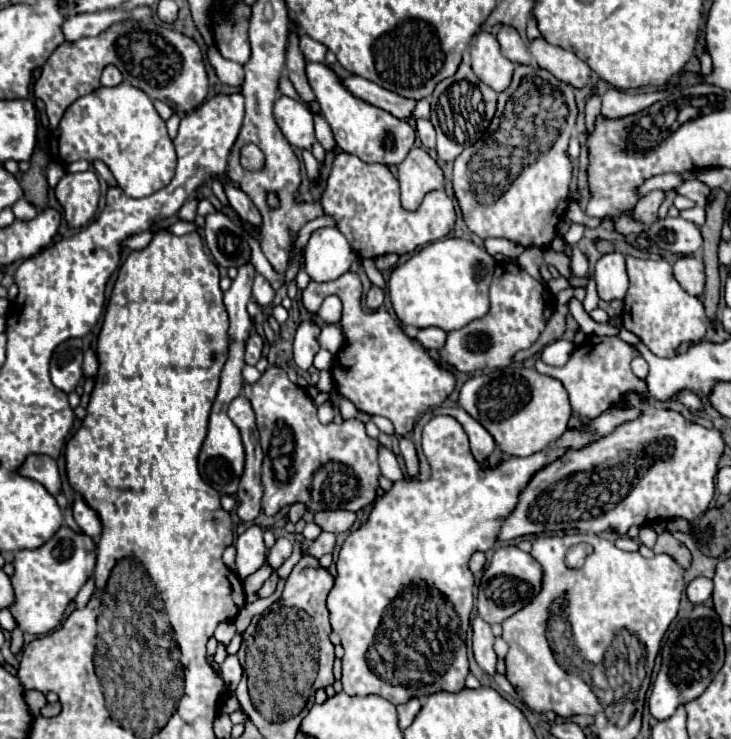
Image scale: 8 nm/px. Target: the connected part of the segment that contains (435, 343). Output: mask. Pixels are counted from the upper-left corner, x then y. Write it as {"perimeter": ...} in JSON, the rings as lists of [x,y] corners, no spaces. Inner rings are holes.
{"perimeter":[[[426,327],[418,331],[418,341],[426,347],[426,349],[442,349],[446,343],[446,331],[438,329],[438,327]]]}

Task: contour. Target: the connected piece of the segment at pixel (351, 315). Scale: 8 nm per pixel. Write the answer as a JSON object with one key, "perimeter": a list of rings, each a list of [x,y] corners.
{"perimeter":[[[348,271],[340,279],[328,283],[310,281],[308,289],[302,291],[302,303],[306,311],[314,315],[318,313],[318,303],[322,303],[328,295],[340,297],[344,307],[340,329],[344,331],[346,343],[336,353],[330,367],[336,391],[350,399],[358,411],[388,417],[394,423],[396,435],[408,435],[424,411],[440,407],[454,391],[454,373],[442,369],[416,339],[404,333],[388,311],[370,311],[362,305],[362,281],[358,273]]]}

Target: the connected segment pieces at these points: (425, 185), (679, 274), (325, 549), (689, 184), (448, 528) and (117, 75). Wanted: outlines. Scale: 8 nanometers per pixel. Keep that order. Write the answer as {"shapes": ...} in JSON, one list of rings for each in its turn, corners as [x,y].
{"shapes":[[[[410,149],[406,159],[396,165],[400,199],[406,211],[416,211],[428,191],[444,189],[446,179],[426,149]]],[[[694,255],[680,257],[674,263],[674,277],[684,291],[688,291],[694,297],[702,297],[706,275],[704,275],[704,263],[700,257],[694,257]]],[[[322,533],[306,551],[314,557],[322,557],[326,553],[332,553],[334,545],[336,545],[336,535],[334,533]]],[[[682,173],[682,175],[686,177],[686,183],[682,183],[682,185],[678,187],[678,193],[680,193],[680,195],[686,195],[686,197],[692,199],[694,203],[698,203],[700,207],[706,207],[708,195],[710,195],[710,187],[704,185],[704,183],[700,183],[700,181],[696,181],[696,179],[692,177],[692,173]]],[[[628,393],[626,397],[624,409],[610,407],[600,417],[590,419],[586,429],[568,429],[556,441],[554,449],[530,457],[512,457],[496,469],[482,469],[482,465],[472,459],[468,435],[464,435],[464,429],[456,419],[440,415],[424,425],[422,451],[430,461],[432,477],[428,481],[396,481],[384,497],[376,499],[368,523],[348,535],[336,561],[338,577],[328,595],[328,611],[332,629],[340,635],[344,647],[342,687],[348,695],[372,693],[384,697],[392,705],[406,703],[416,695],[416,691],[404,691],[404,687],[388,687],[388,683],[380,683],[380,679],[364,667],[364,651],[368,651],[368,643],[372,643],[372,631],[376,631],[384,607],[388,607],[404,587],[420,583],[420,587],[440,591],[440,595],[456,607],[460,623],[468,627],[470,611],[474,607],[474,575],[468,571],[468,559],[472,553],[494,547],[500,523],[508,517],[508,511],[516,507],[516,495],[524,489],[524,483],[544,467],[544,463],[558,459],[568,447],[586,447],[590,441],[612,433],[620,423],[640,415],[638,405],[642,393]]],[[[106,65],[104,71],[102,71],[102,85],[106,87],[114,87],[122,81],[122,73],[118,71],[116,65]]]]}

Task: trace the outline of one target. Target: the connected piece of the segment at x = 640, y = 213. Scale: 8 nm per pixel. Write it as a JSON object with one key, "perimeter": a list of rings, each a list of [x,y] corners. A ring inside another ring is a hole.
{"perimeter":[[[650,191],[648,195],[644,195],[638,201],[638,205],[634,207],[634,213],[630,217],[636,219],[636,221],[642,221],[644,225],[654,223],[656,213],[658,213],[658,209],[660,209],[660,205],[662,205],[664,199],[666,199],[666,193],[664,191]]]}

